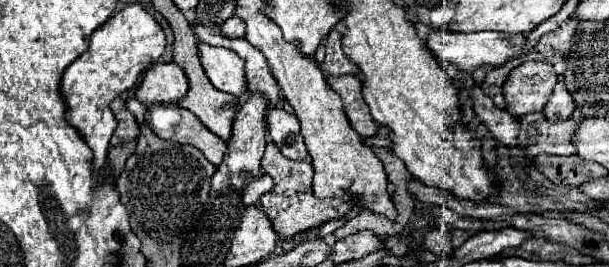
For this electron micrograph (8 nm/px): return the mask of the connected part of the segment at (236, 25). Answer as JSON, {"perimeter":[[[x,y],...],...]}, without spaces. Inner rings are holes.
{"perimeter":[[[236,16],[228,18],[228,20],[222,24],[222,32],[224,32],[224,36],[242,38],[242,36],[244,36],[244,20],[236,20]]]}

